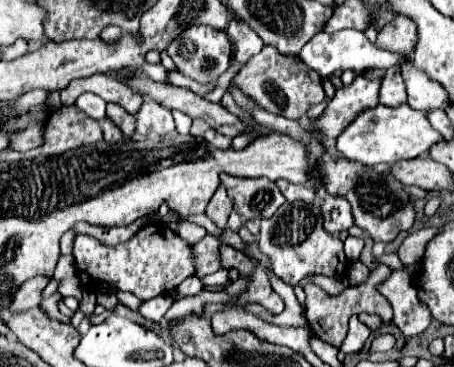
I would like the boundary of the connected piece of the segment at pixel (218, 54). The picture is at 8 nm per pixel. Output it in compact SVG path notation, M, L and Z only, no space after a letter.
M194 25L194 27L188 27L186 31L182 31L182 35L178 39L174 39L174 43L170 43L166 53L172 57L172 61L180 69L180 73L192 77L198 83L200 81L208 83L208 81L218 79L228 69L230 59L232 59L232 43L230 43L226 31L220 31L220 29L214 29L208 25Z

